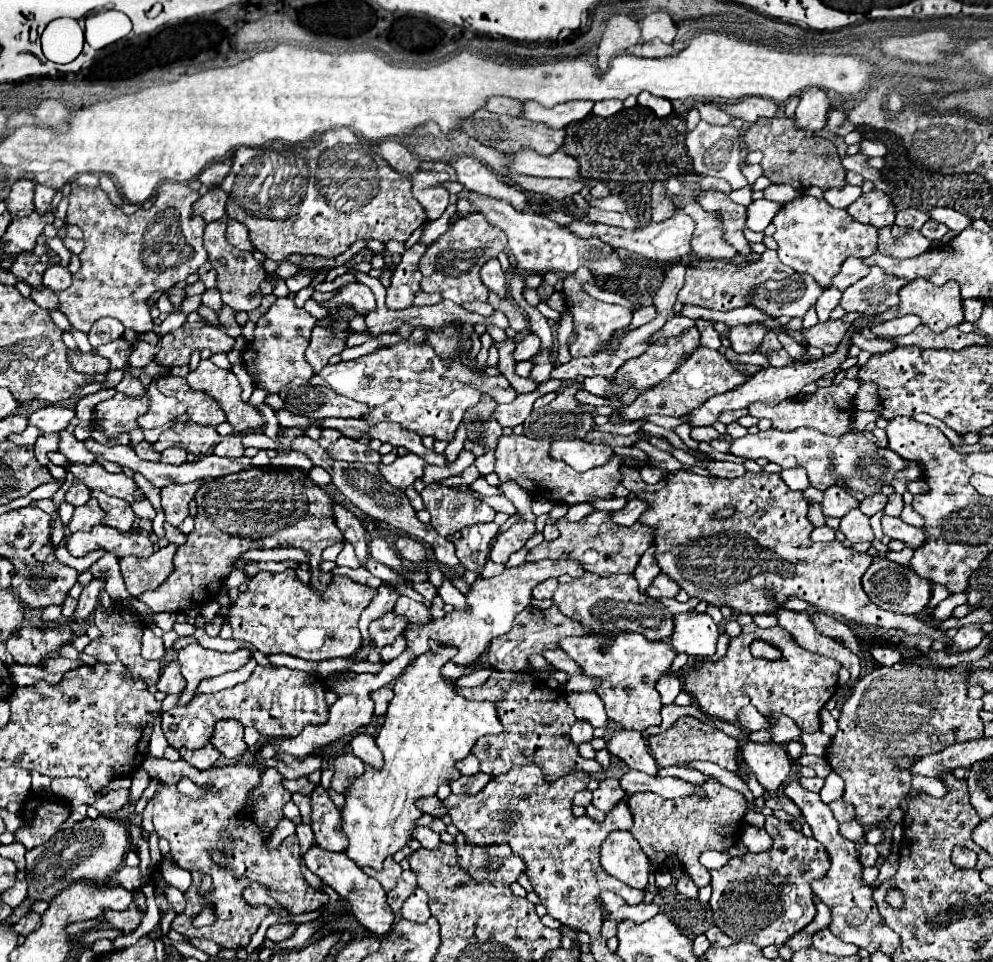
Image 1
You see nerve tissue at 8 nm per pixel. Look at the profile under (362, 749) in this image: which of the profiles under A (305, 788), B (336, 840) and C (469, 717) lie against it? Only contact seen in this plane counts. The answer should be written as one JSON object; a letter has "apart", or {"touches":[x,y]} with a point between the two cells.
{"A":"apart","B":"apart","C":{"touches":[381,756]}}

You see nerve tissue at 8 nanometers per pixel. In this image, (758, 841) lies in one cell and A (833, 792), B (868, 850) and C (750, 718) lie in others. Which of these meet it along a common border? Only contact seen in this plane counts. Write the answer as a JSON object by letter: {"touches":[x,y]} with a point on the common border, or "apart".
{"A":"apart","B":"apart","C":"apart"}

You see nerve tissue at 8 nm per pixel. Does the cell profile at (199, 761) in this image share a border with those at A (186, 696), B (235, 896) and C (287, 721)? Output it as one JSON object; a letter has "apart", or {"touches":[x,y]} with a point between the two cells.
{"A":"apart","B":{"touches":[195,766]},"C":{"touches":[193,748]}}

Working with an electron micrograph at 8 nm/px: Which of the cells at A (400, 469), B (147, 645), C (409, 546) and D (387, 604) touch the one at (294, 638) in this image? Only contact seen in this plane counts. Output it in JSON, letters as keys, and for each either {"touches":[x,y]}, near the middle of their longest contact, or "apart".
{"A":"apart","B":"apart","C":"apart","D":{"touches":[360,615]}}

